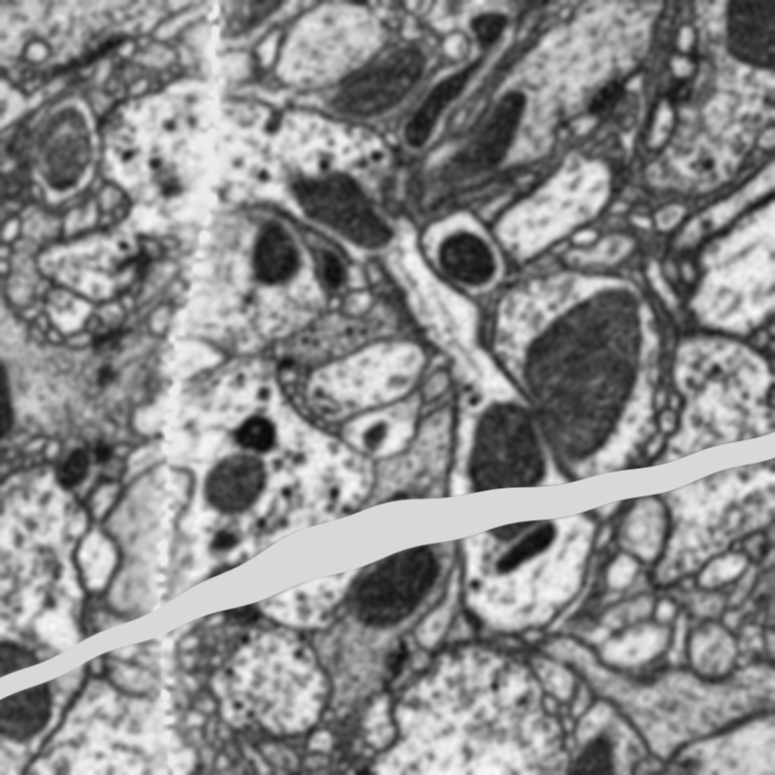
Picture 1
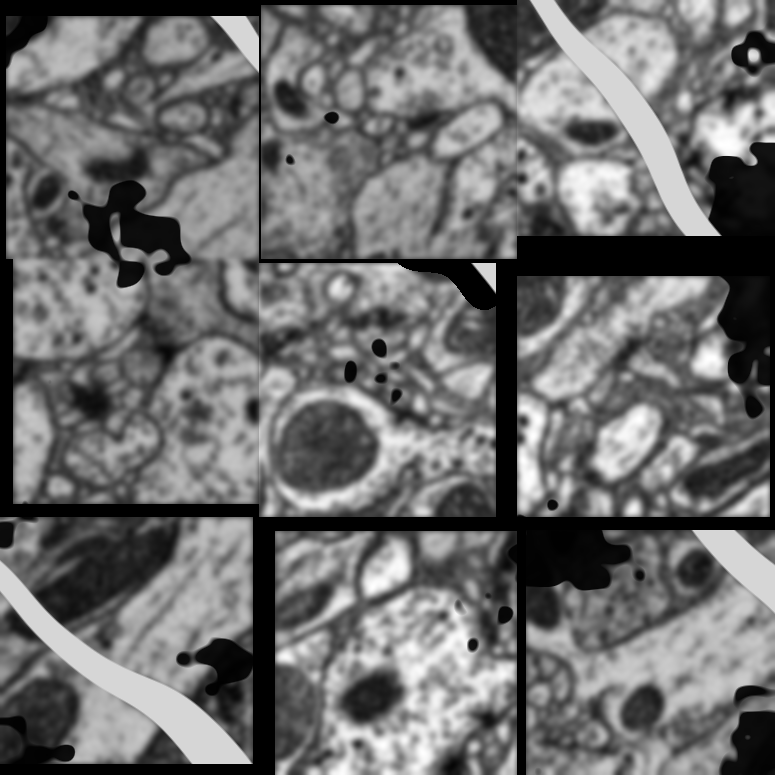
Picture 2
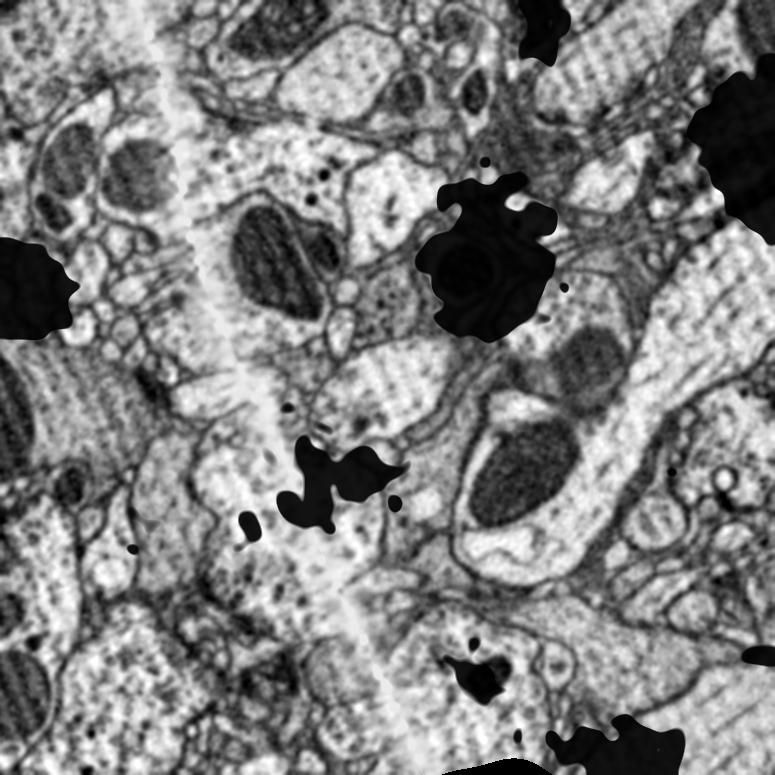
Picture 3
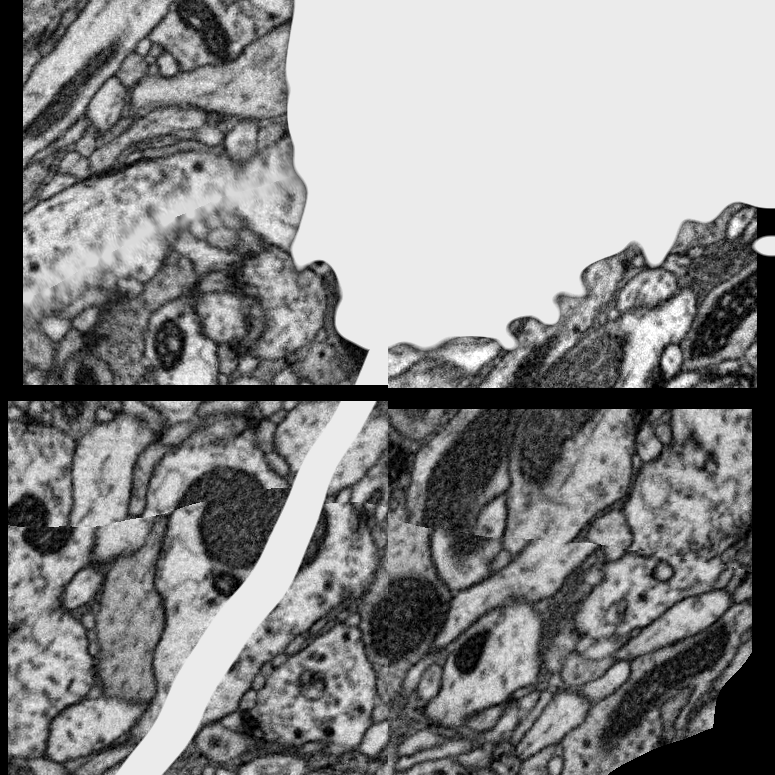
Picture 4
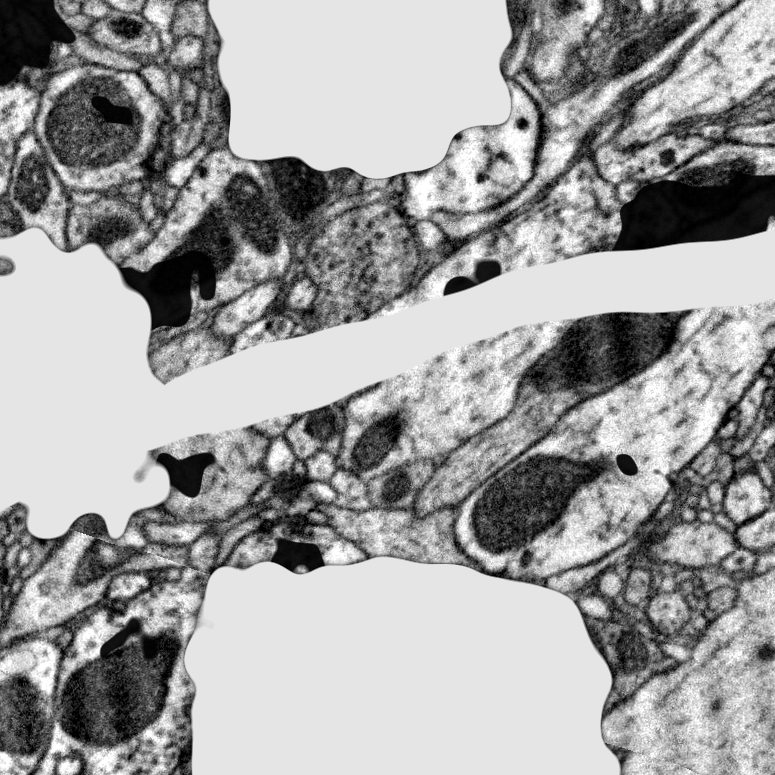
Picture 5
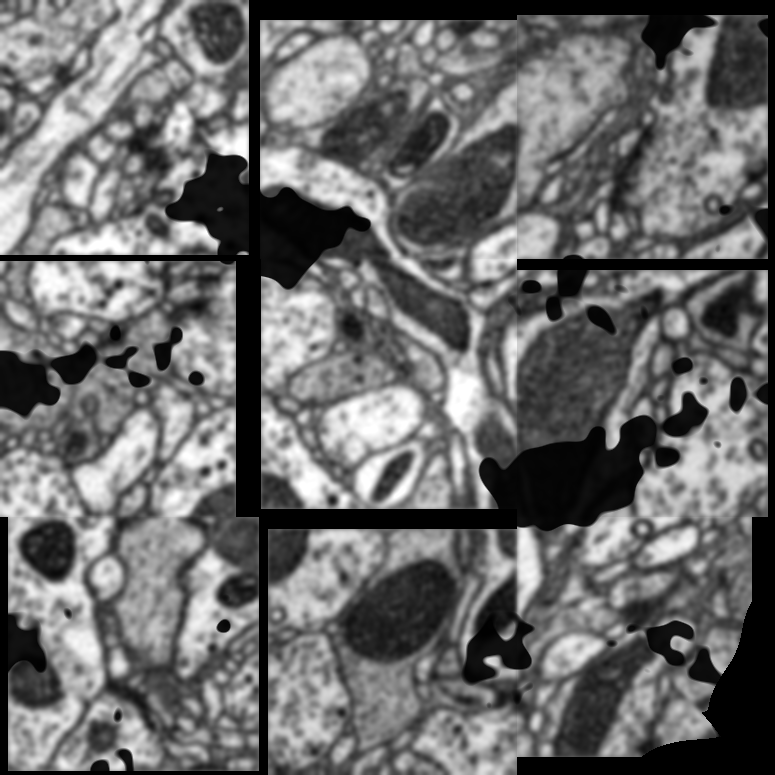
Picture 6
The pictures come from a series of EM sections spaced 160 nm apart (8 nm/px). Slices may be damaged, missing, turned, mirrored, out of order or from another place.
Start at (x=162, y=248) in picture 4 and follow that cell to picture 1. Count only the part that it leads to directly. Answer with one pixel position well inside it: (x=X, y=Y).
(x=525, y=549)

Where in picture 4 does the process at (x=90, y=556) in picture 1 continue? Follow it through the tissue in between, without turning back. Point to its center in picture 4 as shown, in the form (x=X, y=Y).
(x=87, y=582)

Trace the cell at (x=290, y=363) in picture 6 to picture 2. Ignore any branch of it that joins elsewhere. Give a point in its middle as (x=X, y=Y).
(x=478, y=36)

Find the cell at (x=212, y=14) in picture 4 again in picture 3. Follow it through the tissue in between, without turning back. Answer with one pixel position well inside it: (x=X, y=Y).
(x=291, y=11)

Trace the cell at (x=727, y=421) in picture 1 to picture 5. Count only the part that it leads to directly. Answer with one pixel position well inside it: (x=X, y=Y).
(x=745, y=497)

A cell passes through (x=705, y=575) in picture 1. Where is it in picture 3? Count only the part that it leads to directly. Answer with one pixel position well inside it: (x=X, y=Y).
(x=731, y=536)

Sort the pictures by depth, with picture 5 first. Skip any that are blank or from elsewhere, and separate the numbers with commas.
5, 2, 3, 1, 6, 4

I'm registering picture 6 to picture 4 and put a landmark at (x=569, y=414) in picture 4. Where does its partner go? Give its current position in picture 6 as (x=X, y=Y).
(x=567, y=389)

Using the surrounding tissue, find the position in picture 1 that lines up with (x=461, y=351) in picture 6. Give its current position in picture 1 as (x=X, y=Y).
(x=466, y=349)

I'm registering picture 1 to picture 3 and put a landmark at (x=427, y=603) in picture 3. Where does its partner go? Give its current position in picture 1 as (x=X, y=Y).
(x=440, y=625)

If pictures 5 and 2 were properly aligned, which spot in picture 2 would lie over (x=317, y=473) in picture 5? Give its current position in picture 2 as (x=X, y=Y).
(x=598, y=711)

